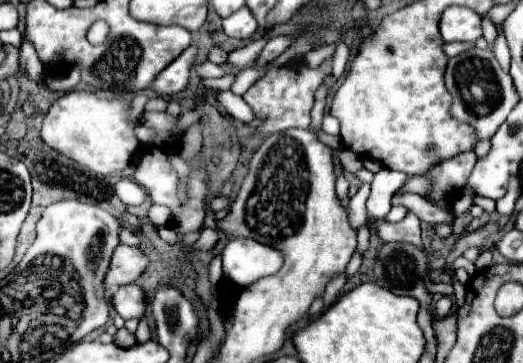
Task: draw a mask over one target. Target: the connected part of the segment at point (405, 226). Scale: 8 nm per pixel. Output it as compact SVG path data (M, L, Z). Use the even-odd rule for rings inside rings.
M409 211L407 216L399 224L389 224L389 222L379 222L377 226L377 236L387 242L387 240L399 240L399 242L411 242L421 246L421 220L417 214Z

